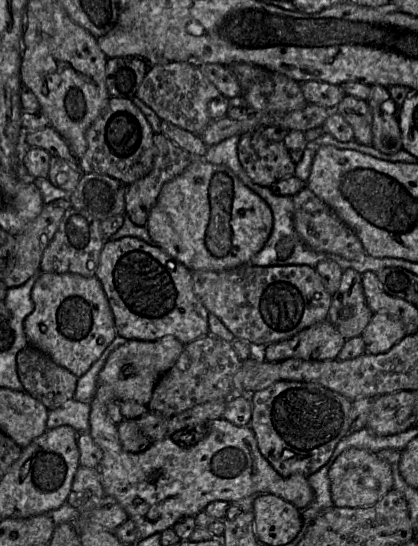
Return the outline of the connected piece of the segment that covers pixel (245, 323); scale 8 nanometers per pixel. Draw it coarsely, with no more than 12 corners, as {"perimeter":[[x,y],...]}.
{"perimeter":[[309,265],[192,272],[193,291],[257,345],[328,320]]}

